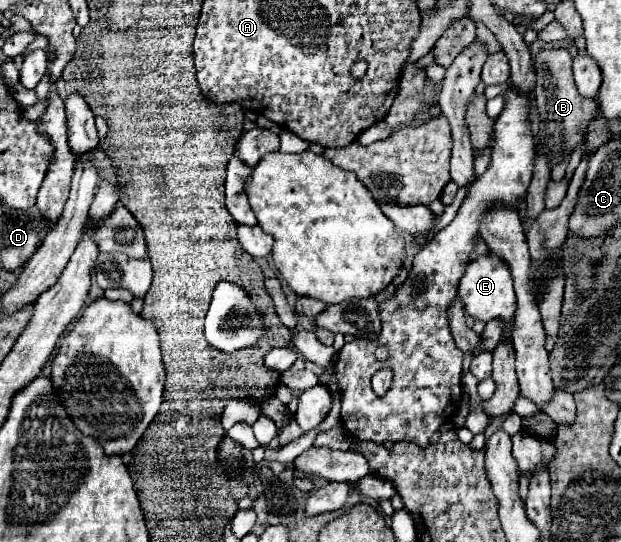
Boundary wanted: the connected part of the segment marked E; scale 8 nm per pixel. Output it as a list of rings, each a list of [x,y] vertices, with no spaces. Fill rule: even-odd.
[[[495,253],[475,257],[467,265],[463,277],[459,279],[459,297],[463,301],[465,313],[471,315],[473,319],[479,319],[483,323],[489,323],[493,319],[501,319],[503,321],[503,341],[511,339],[511,331],[513,331],[513,323],[515,323],[513,317],[515,317],[515,309],[517,309],[517,297],[515,297],[511,269],[501,257],[497,257]]]

